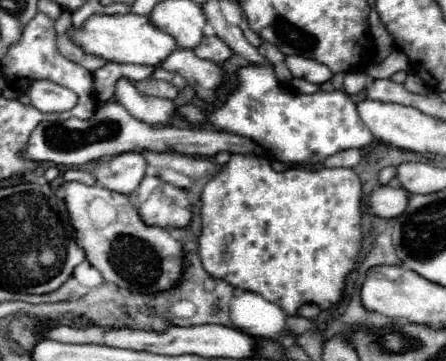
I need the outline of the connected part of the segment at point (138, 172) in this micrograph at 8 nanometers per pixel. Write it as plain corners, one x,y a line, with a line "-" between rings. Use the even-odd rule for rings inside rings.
123,152
109,160
97,160
93,176
97,184
119,194
131,194
145,176
147,162
141,152

